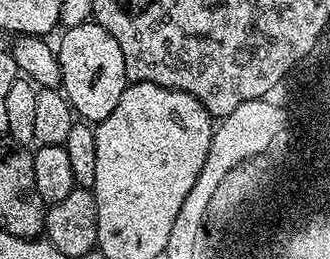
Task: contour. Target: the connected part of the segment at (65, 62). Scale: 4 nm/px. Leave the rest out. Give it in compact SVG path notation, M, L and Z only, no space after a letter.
M95 21L66 27L60 33L61 40L55 43L57 64L61 70L60 90L82 120L93 125L102 123L111 117L127 86L123 49L119 49L119 41Z

